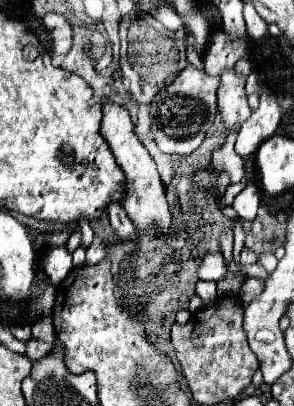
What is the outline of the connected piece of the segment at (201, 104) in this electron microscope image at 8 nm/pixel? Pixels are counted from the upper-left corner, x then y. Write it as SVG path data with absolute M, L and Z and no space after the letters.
M188 64L174 82L164 86L152 98L150 104L150 118L152 118L152 134L156 146L166 154L180 154L188 156L204 142L208 130L212 128L216 116L216 90L220 84L220 76L210 76L204 70Z

